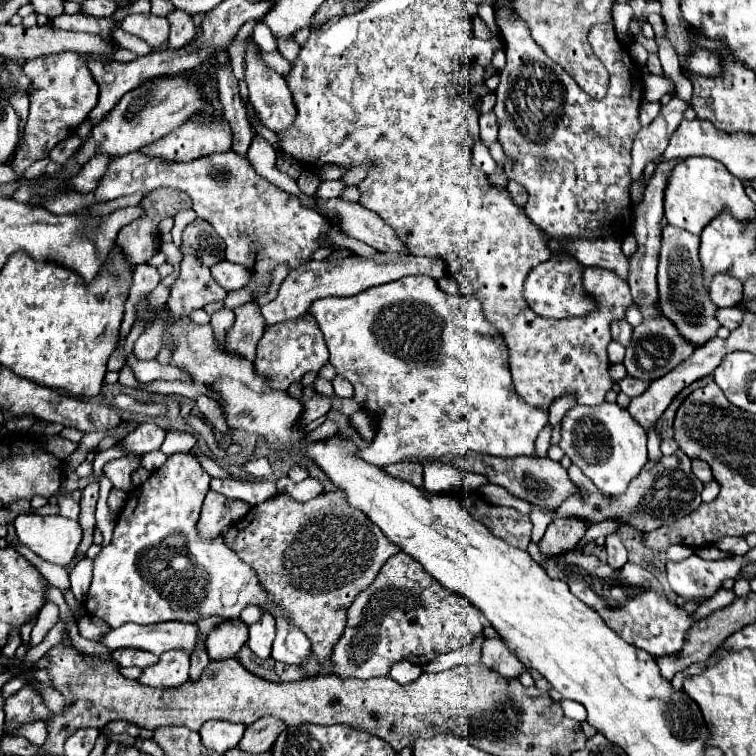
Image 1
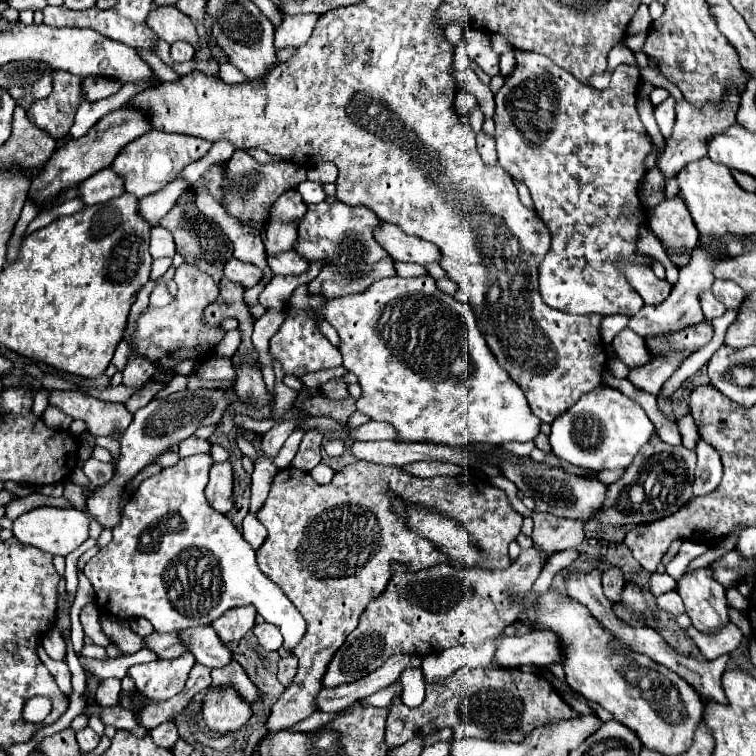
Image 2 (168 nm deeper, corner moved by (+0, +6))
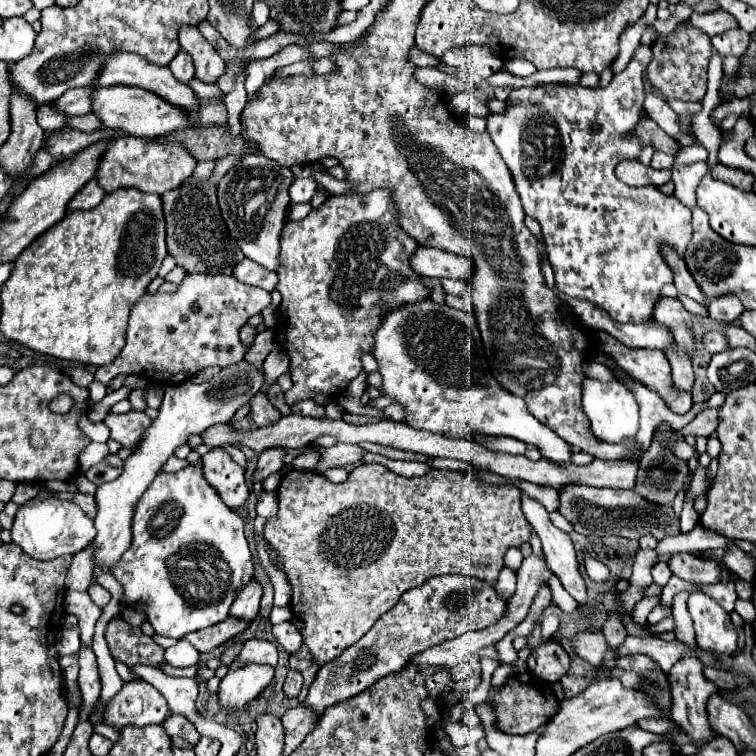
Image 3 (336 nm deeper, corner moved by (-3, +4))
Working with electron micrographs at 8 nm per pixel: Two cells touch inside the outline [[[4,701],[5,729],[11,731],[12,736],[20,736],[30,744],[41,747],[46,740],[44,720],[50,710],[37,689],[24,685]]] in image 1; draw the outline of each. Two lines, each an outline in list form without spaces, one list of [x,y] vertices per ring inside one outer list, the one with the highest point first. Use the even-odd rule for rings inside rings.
[[[26,685],[4,700],[3,706],[5,713],[5,729],[11,731],[17,727],[35,720],[44,721],[50,710],[47,709],[45,703],[34,687],[26,687]]]
[[[35,720],[32,722],[27,722],[17,729],[11,730],[12,736],[20,736],[20,738],[25,738],[30,744],[41,747],[46,740],[46,727],[44,721]]]

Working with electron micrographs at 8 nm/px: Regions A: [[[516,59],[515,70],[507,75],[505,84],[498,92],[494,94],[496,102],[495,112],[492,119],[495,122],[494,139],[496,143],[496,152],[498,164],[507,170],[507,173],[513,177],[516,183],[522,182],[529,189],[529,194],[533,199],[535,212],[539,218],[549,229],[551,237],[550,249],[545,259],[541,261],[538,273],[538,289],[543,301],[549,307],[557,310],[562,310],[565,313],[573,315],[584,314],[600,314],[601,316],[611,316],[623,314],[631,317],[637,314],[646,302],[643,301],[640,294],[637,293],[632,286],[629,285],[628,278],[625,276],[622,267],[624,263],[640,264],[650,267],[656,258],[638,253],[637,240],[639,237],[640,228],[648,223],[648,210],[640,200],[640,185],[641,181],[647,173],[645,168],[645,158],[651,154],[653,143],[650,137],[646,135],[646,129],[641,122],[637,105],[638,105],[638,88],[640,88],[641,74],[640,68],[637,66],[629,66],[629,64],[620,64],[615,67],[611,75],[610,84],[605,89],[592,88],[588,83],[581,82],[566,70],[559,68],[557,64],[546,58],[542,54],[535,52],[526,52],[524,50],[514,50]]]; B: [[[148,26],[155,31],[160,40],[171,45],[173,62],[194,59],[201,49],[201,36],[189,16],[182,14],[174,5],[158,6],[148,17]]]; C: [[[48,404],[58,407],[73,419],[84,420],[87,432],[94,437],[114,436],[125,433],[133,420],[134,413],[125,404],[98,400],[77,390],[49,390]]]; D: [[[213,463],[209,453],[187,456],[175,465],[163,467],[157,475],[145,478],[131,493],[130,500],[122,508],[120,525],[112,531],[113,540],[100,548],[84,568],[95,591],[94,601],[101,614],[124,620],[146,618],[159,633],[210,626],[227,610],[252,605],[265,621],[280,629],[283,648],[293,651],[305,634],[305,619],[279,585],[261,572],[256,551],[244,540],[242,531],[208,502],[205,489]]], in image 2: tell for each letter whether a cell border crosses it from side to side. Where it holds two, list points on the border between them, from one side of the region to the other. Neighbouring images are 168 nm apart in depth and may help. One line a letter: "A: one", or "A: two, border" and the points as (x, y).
A: one
B: two, border (170, 44), (178, 40), (187, 41), (197, 50)
C: one
D: one

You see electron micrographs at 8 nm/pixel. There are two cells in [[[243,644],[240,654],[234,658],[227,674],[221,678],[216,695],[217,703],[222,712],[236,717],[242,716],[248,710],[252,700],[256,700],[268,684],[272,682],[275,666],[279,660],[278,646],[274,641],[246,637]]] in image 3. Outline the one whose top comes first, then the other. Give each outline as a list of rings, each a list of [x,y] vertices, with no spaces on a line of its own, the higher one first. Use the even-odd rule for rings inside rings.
[[[250,637],[244,638],[240,654],[234,661],[247,664],[265,664],[275,667],[279,660],[277,645],[274,641],[257,639]]]
[[[233,661],[217,691],[219,708],[224,714],[242,716],[252,700],[256,700],[272,682],[274,674],[275,667],[272,666]]]

